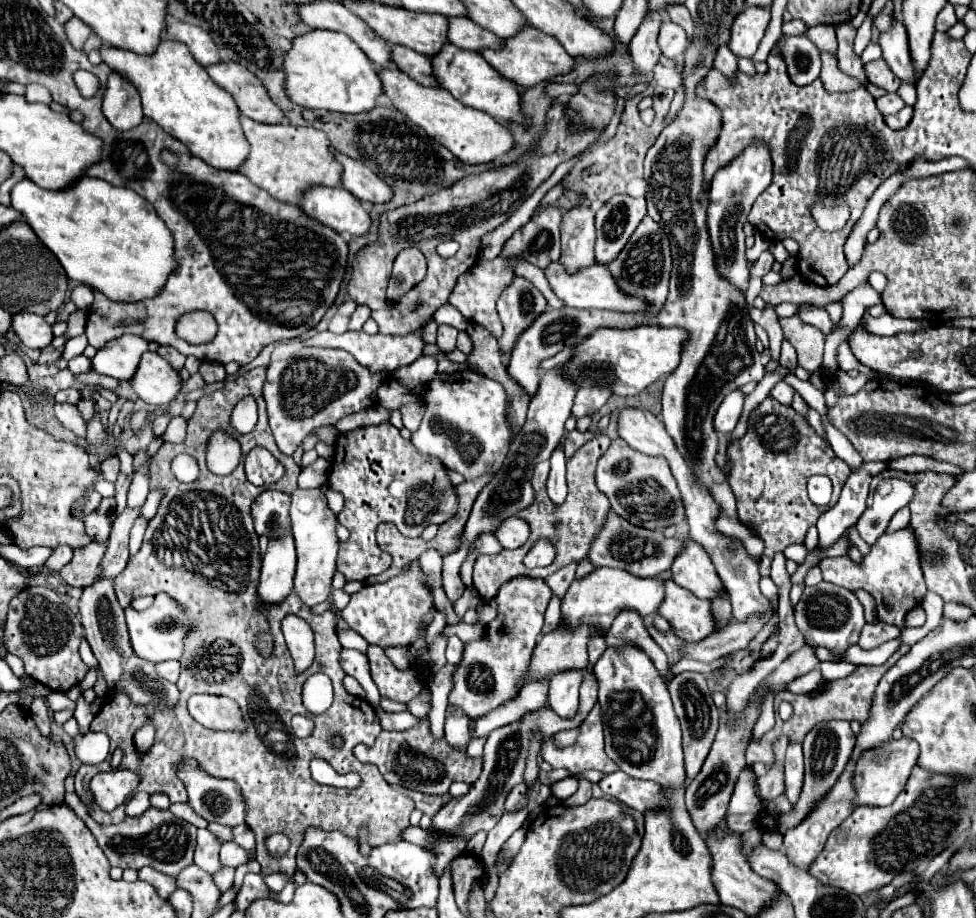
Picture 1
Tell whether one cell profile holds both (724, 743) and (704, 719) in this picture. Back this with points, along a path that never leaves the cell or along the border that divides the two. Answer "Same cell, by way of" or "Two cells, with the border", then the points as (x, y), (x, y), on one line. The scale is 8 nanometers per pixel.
Two cells, with the border (688, 781), (693, 780), (697, 776), (701, 771), (705, 758), (709, 755), (719, 729), (720, 709)

